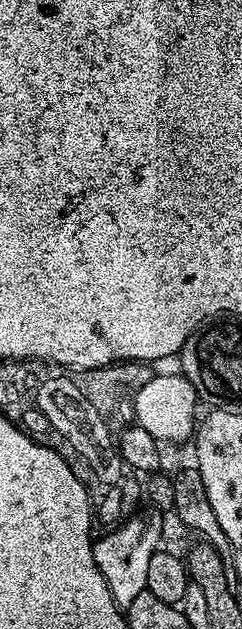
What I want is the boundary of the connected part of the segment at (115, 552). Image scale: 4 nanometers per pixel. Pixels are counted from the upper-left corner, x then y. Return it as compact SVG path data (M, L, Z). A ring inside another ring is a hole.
M140 513L137 517L128 517L117 529L95 538L92 543L94 563L98 563L98 571L102 571L102 579L106 579L106 587L110 587L110 595L114 595L114 603L126 611L134 598L142 595L147 587L150 559L156 550L161 548L160 521L157 514Z

